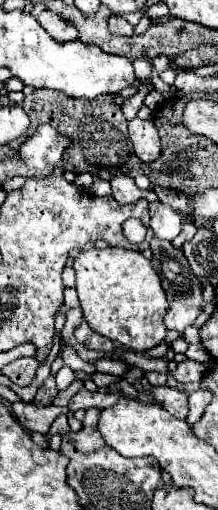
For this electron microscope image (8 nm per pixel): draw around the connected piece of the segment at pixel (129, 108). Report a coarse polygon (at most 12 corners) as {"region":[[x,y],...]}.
{"region":[[153,84],[139,85],[136,95],[125,99],[121,106],[125,118],[137,116],[144,98],[155,89]]}

